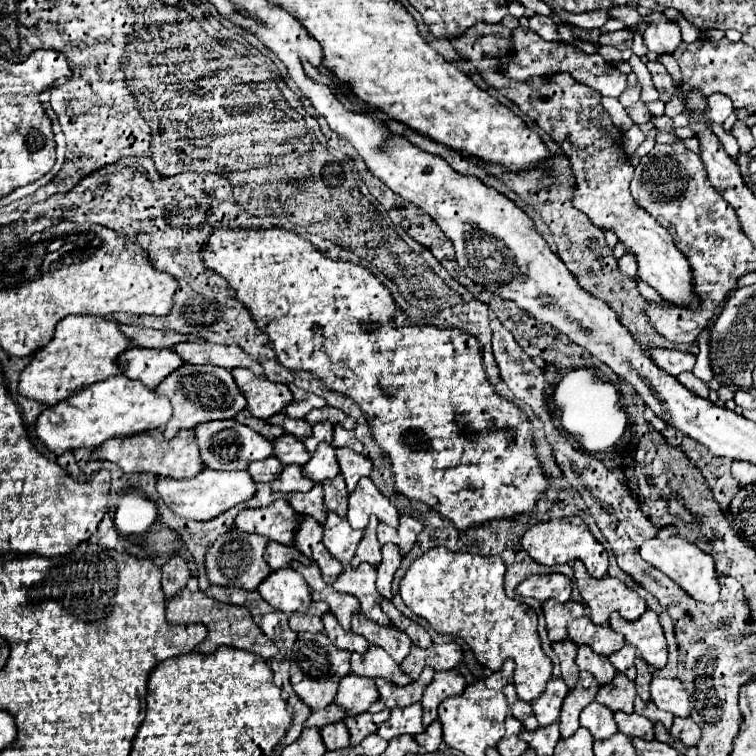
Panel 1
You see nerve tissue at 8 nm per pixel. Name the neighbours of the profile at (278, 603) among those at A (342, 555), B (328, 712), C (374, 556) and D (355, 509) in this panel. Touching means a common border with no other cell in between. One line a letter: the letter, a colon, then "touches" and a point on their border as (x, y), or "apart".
A: apart
B: apart
C: apart
D: apart

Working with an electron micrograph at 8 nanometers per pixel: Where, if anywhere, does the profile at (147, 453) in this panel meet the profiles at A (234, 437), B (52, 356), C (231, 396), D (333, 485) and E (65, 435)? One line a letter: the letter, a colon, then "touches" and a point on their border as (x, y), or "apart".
A: touches (198, 448)
B: apart
C: touches (175, 433)
D: apart
E: touches (128, 436)

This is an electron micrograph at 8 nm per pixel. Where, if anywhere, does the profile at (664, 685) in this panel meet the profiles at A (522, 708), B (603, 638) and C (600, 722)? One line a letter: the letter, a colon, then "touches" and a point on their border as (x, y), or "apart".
A: apart
B: apart
C: apart

